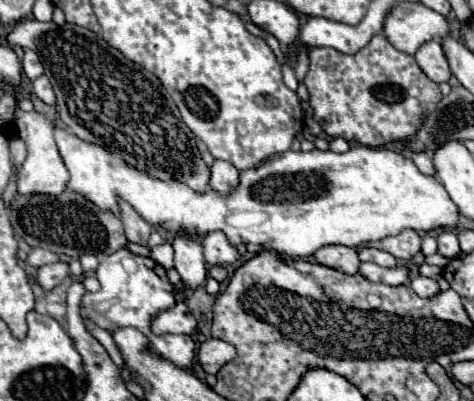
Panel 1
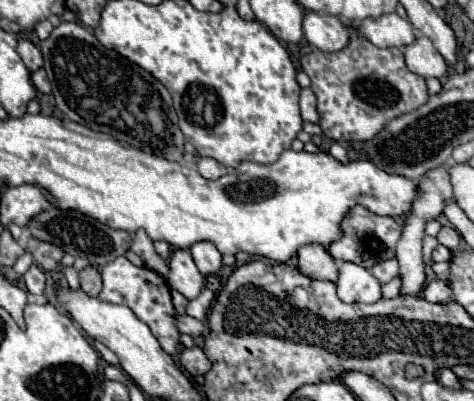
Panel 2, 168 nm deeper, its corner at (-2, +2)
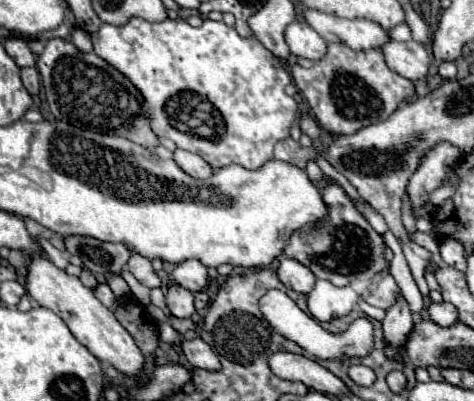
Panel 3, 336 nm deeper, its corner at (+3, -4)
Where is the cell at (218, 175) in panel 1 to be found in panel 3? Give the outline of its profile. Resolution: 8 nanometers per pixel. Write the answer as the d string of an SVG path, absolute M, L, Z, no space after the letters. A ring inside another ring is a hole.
M176 150L176 152L174 152L174 162L176 162L186 174L190 174L190 176L196 178L196 180L206 180L206 178L210 178L210 174L214 172L212 166L210 166L204 158L200 158L198 154L186 152L186 150Z

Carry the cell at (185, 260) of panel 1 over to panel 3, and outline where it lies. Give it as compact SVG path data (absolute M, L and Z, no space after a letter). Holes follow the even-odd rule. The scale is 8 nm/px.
M170 282L166 292L168 308L178 318L190 318L194 314L194 292L182 290L182 286Z

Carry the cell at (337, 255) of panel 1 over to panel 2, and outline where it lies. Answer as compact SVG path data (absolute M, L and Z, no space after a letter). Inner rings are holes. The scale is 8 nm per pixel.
M307 244L297 250L297 268L303 276L313 280L331 280L335 282L337 276L337 264L323 252L323 246L319 244Z

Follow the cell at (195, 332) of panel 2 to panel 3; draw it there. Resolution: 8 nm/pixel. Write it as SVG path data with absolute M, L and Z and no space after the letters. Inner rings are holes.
M198 336L194 340L182 340L182 350L192 366L198 366L204 370L218 370L220 368L220 360L212 352L212 348Z

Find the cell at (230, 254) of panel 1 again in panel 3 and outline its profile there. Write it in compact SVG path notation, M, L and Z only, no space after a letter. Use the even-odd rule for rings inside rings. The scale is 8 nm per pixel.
M186 260L176 266L176 270L172 272L172 278L174 282L178 282L180 286L192 292L200 292L208 284L208 268L202 266L202 262L198 260Z

